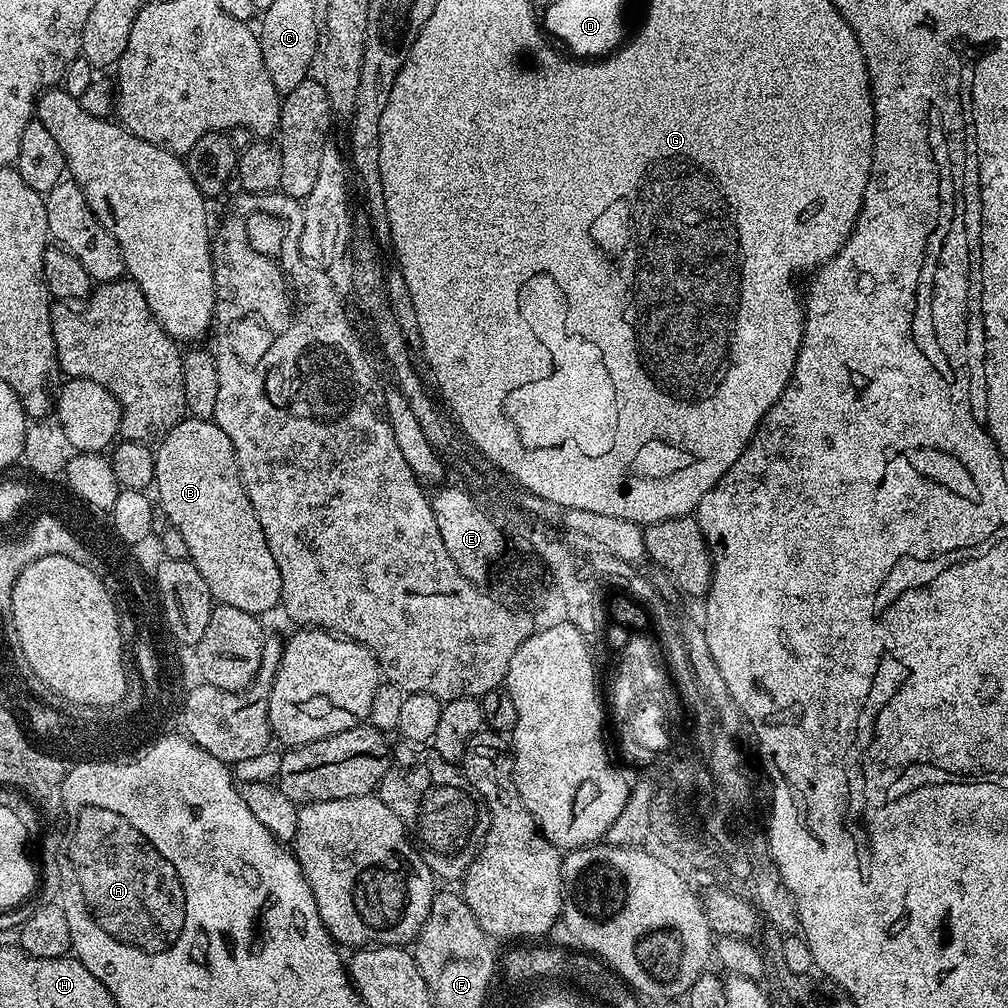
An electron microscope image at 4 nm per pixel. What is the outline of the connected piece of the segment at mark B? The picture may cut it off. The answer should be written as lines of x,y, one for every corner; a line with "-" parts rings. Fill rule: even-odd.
185,418
170,429
163,440
154,448
156,454
155,491
160,491
158,503
166,514
169,525
182,534
188,547
188,559
206,578
210,594
216,604
235,606
237,610
246,610
246,614
260,618
263,612
280,604
282,578
278,574
278,562
266,546
266,534
254,514
254,506
240,481
238,462
230,438
211,418

